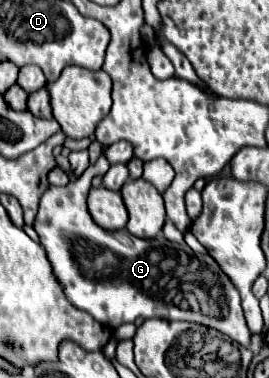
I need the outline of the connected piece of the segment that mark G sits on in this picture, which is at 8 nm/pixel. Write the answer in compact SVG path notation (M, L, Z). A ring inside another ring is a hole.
M101 154L93 166L89 166L79 178L71 180L67 186L49 186L39 204L39 214L35 218L33 228L41 238L41 244L53 266L53 274L65 292L65 298L79 310L89 312L97 322L101 322L111 330L115 330L125 322L135 322L137 318L155 316L155 318L167 318L167 320L197 322L227 334L229 338L233 338L243 346L249 346L251 332L243 318L239 292L231 284L229 276L217 266L217 262L209 254L195 254L189 248L177 250L169 246L169 240L161 234L155 238L137 238L129 232L123 232L123 234L109 232L95 224L95 220L87 210L87 194L91 188L91 180L95 176L103 176L107 170L109 170L109 162Z

